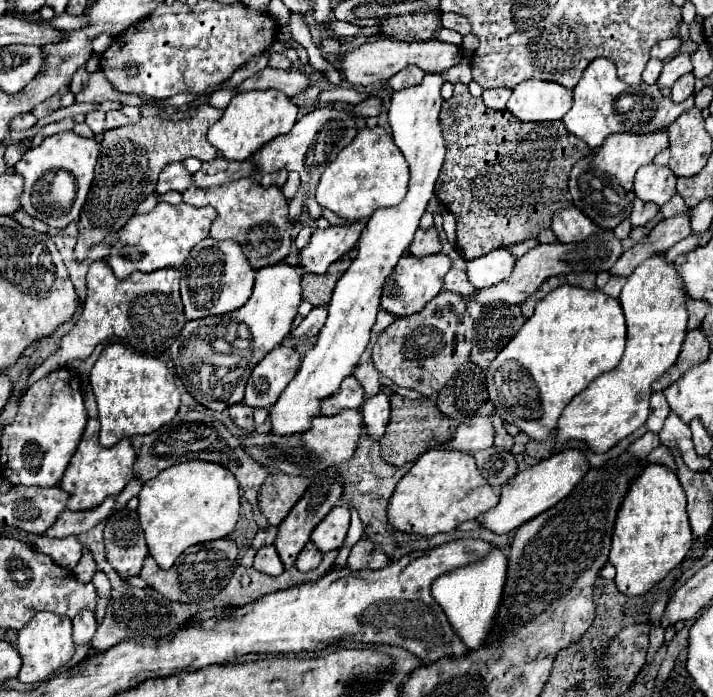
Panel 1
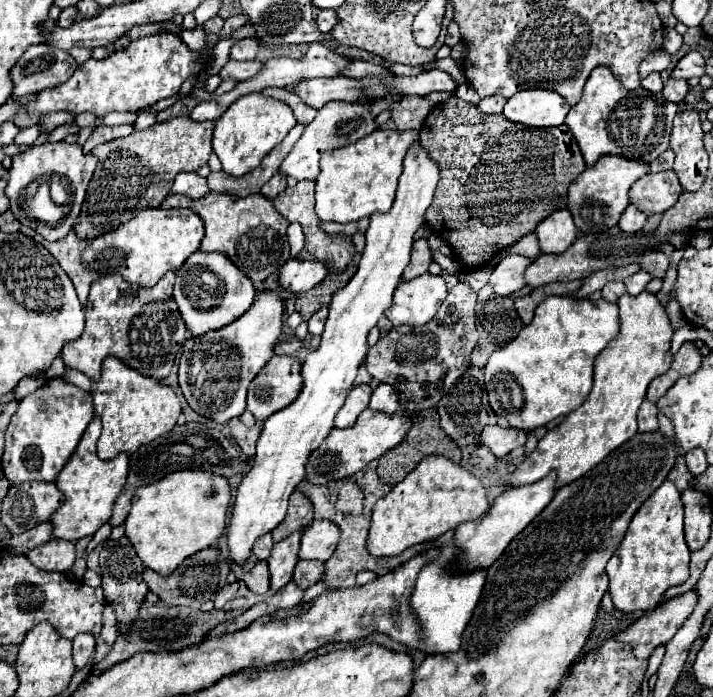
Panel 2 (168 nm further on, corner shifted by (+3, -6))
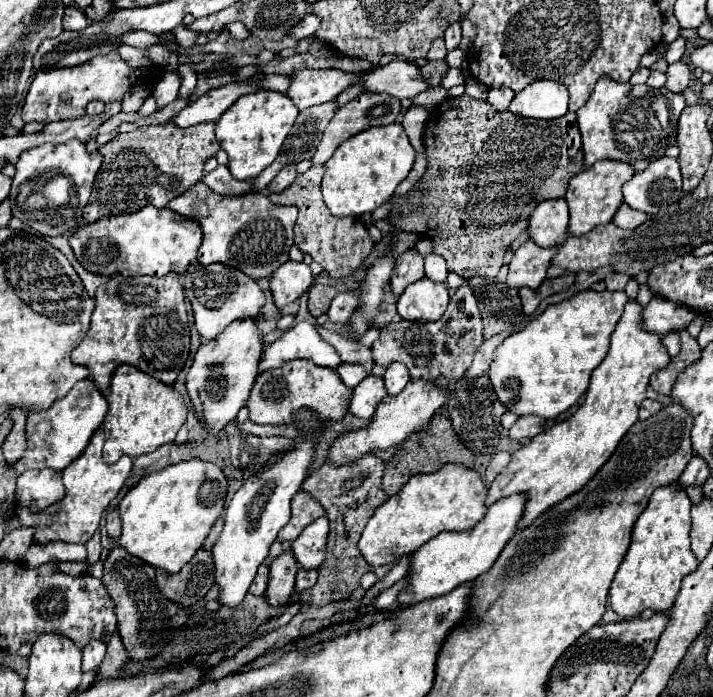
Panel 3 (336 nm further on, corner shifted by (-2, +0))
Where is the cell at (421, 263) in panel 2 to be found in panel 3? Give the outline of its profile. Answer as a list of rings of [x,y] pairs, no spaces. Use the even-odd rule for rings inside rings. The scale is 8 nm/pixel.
[[[408,249],[396,261],[396,269],[394,269],[390,287],[396,295],[400,295],[406,289],[406,285],[422,277],[424,277],[424,255],[420,255],[416,249]]]

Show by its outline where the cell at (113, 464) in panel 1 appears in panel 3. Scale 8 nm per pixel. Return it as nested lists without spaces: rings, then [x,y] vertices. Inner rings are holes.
[[[98,429],[92,435],[84,453],[78,459],[74,459],[62,471],[62,481],[64,481],[64,487],[66,487],[66,497],[62,501],[48,507],[48,511],[42,511],[42,515],[34,515],[34,513],[28,513],[28,511],[20,509],[20,515],[18,515],[20,523],[26,525],[26,527],[28,525],[38,527],[38,531],[34,535],[34,541],[38,541],[38,543],[48,543],[48,541],[86,543],[94,535],[94,531],[100,525],[102,513],[108,509],[112,499],[120,493],[120,489],[122,489],[122,485],[128,479],[130,469],[132,469],[132,459],[128,455],[124,455],[114,465],[104,463],[102,445],[104,445],[104,435],[102,435],[102,429]]]

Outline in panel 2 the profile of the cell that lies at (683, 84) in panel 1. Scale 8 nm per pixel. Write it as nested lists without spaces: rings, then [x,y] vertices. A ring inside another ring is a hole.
[[[669,77],[661,93],[665,95],[667,101],[681,103],[685,99],[685,95],[687,95],[687,89],[689,89],[689,85],[687,85],[685,79],[673,79],[673,77]]]

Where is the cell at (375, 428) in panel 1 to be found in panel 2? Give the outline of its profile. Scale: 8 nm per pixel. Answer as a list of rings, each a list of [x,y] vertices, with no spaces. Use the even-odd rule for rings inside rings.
[[[379,383],[379,387],[371,395],[369,407],[377,411],[385,411],[385,413],[395,413],[399,409],[399,393],[395,393],[391,385]]]

